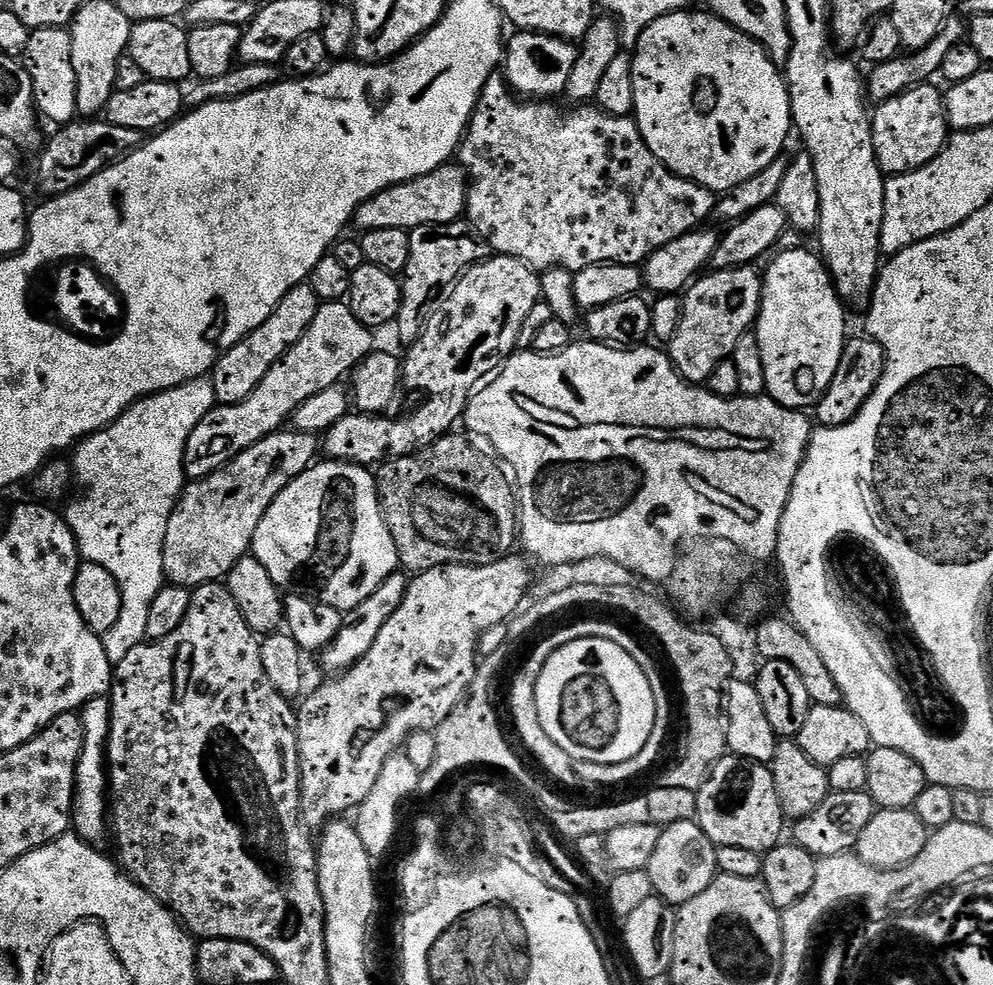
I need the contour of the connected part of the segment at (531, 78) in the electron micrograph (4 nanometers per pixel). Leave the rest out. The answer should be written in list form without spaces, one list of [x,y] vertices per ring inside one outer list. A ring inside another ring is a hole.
[[[517,31],[516,36],[507,37],[506,47],[502,52],[502,75],[508,81],[508,87],[524,98],[556,98],[563,93],[566,82],[570,78],[570,70],[574,70],[577,45],[561,36],[551,36],[545,32]]]

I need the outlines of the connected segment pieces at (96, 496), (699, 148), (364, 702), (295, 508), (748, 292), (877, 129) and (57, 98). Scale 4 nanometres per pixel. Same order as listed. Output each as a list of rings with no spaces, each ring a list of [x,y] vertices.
[[[200,376],[197,380],[191,380],[182,386],[174,386],[170,390],[162,390],[161,392],[154,393],[152,396],[144,396],[142,399],[136,400],[115,422],[106,425],[105,428],[98,430],[94,434],[85,436],[83,440],[77,443],[74,451],[71,453],[71,456],[73,456],[72,460],[70,459],[70,468],[74,473],[75,487],[76,484],[80,487],[80,493],[69,502],[68,509],[63,509],[62,515],[74,534],[81,557],[89,564],[97,564],[106,570],[110,570],[110,574],[114,574],[114,578],[118,582],[118,590],[122,590],[122,614],[118,614],[118,622],[114,622],[114,630],[103,633],[102,636],[106,658],[113,666],[118,662],[122,662],[122,658],[126,658],[126,654],[130,654],[130,650],[134,650],[134,646],[143,644],[148,640],[146,625],[150,622],[150,606],[154,603],[154,598],[158,598],[158,590],[162,590],[166,583],[166,577],[164,575],[166,526],[170,526],[170,514],[174,510],[176,503],[180,501],[180,493],[186,487],[186,477],[184,474],[186,442],[190,438],[190,434],[194,434],[198,422],[202,422],[202,418],[206,418],[206,414],[210,414],[210,410],[214,407],[217,407],[217,403],[211,379],[208,376]]]
[[[681,10],[671,12],[668,16],[658,18],[643,32],[636,43],[632,56],[632,69],[634,70],[634,106],[636,111],[634,119],[646,146],[655,156],[668,167],[675,176],[681,176],[687,180],[693,180],[695,184],[701,184],[703,188],[710,189],[714,194],[729,192],[734,186],[746,182],[746,178],[754,178],[770,162],[781,159],[784,143],[788,140],[788,131],[793,131],[792,103],[788,97],[788,82],[782,75],[781,69],[766,54],[766,50],[756,40],[752,40],[746,34],[742,34],[734,26],[730,26],[720,17],[709,14],[707,11],[692,12],[693,10]]]
[[[509,554],[493,564],[444,564],[441,568],[431,568],[425,572],[417,572],[409,579],[406,598],[402,598],[402,606],[398,606],[398,610],[394,610],[394,615],[390,617],[390,622],[386,622],[386,626],[382,626],[378,638],[374,638],[374,646],[370,646],[370,650],[366,650],[366,654],[353,668],[347,668],[345,672],[328,678],[332,680],[326,681],[321,688],[314,689],[312,693],[309,691],[303,697],[303,700],[305,699],[304,705],[299,705],[296,717],[296,733],[298,734],[298,750],[300,751],[300,806],[304,822],[309,829],[323,829],[333,818],[343,817],[348,814],[344,812],[358,807],[360,803],[363,805],[373,795],[371,792],[375,790],[376,783],[379,780],[381,783],[386,772],[386,765],[389,763],[387,760],[395,752],[397,755],[403,749],[408,735],[411,732],[431,732],[435,730],[454,710],[454,706],[460,704],[461,700],[468,695],[468,689],[471,688],[472,680],[476,677],[478,667],[477,648],[480,636],[490,630],[492,626],[498,626],[499,623],[512,620],[511,616],[519,610],[520,603],[524,600],[524,591],[531,584],[532,576],[528,573],[527,566],[516,557],[516,554]]]
[[[325,459],[324,464],[320,463],[313,463],[298,478],[291,480],[280,491],[278,498],[274,498],[270,510],[262,514],[258,530],[254,530],[250,552],[258,562],[262,562],[262,566],[266,566],[266,574],[270,574],[277,588],[303,590],[319,603],[334,606],[339,612],[347,614],[366,602],[366,598],[370,598],[370,594],[374,594],[374,590],[378,590],[378,586],[382,586],[382,582],[397,571],[400,559],[384,520],[384,511],[380,509],[377,477],[373,473],[371,476],[368,473],[371,471],[362,464],[329,459]]]
[[[755,267],[734,270],[712,270],[701,275],[683,293],[682,318],[678,330],[667,345],[666,351],[683,380],[697,386],[703,385],[714,374],[718,362],[731,357],[734,346],[742,334],[753,331],[760,314],[760,289],[762,276]]]
[[[935,83],[918,84],[916,87],[883,101],[871,113],[874,154],[881,172],[888,176],[902,176],[913,172],[938,158],[948,143],[950,125],[944,105],[945,93],[935,88]]]
[[[67,27],[34,28],[22,57],[24,69],[32,79],[36,111],[52,126],[71,124],[78,116],[78,74],[74,74],[72,33]]]

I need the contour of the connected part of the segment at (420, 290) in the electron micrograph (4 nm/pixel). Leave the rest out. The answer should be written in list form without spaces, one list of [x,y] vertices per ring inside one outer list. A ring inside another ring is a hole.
[[[463,219],[449,224],[427,224],[409,231],[410,262],[406,262],[400,280],[400,312],[396,315],[394,329],[404,346],[411,346],[424,333],[424,325],[438,301],[452,285],[480,261],[493,255],[492,247]]]

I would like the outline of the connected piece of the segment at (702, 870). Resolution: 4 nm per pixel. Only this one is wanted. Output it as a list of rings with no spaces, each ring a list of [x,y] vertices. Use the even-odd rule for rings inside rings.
[[[695,820],[678,822],[663,829],[654,850],[654,858],[650,858],[646,869],[650,874],[653,893],[673,906],[683,906],[698,898],[702,890],[706,890],[716,881],[716,849],[717,845],[713,844]]]

